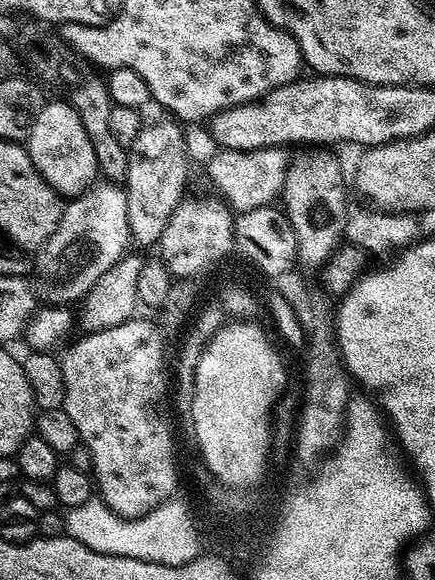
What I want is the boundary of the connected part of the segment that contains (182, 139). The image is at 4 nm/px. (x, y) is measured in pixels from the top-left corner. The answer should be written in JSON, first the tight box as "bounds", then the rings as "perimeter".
{"bounds":[124,119,190,247],"perimeter":[[[169,119],[170,121],[154,121],[151,123],[143,124],[142,130],[136,137],[136,141],[128,148],[128,171],[126,172],[126,179],[124,182],[124,188],[126,190],[126,198],[128,199],[128,223],[130,227],[130,236],[133,244],[138,245],[151,245],[151,247],[157,246],[158,240],[164,235],[164,227],[168,227],[168,219],[172,219],[172,215],[176,211],[176,207],[183,204],[184,198],[182,197],[186,193],[186,180],[190,177],[190,153],[186,150],[186,133],[181,124],[177,120]]]}

